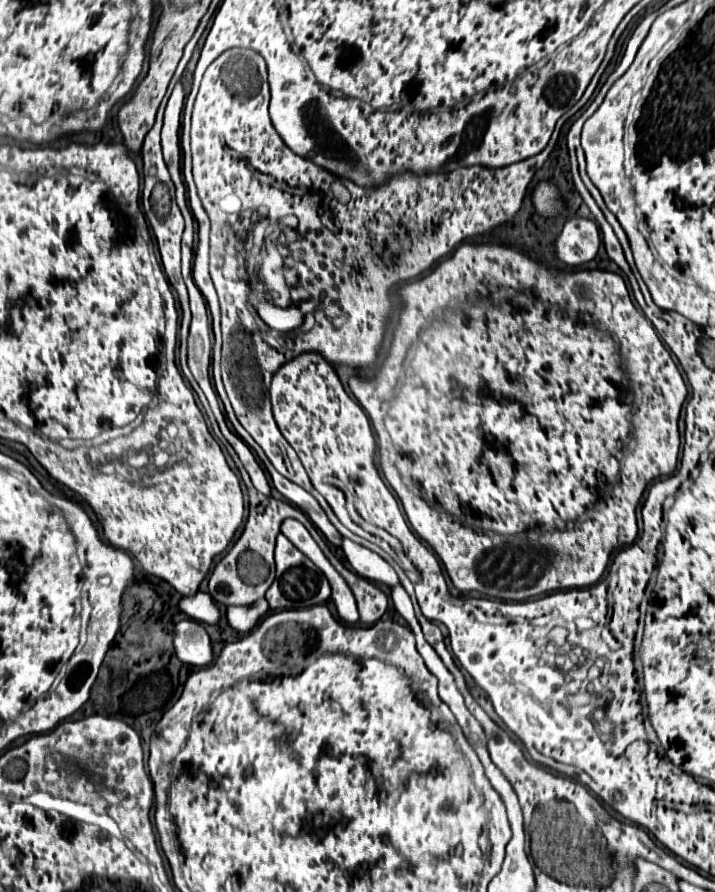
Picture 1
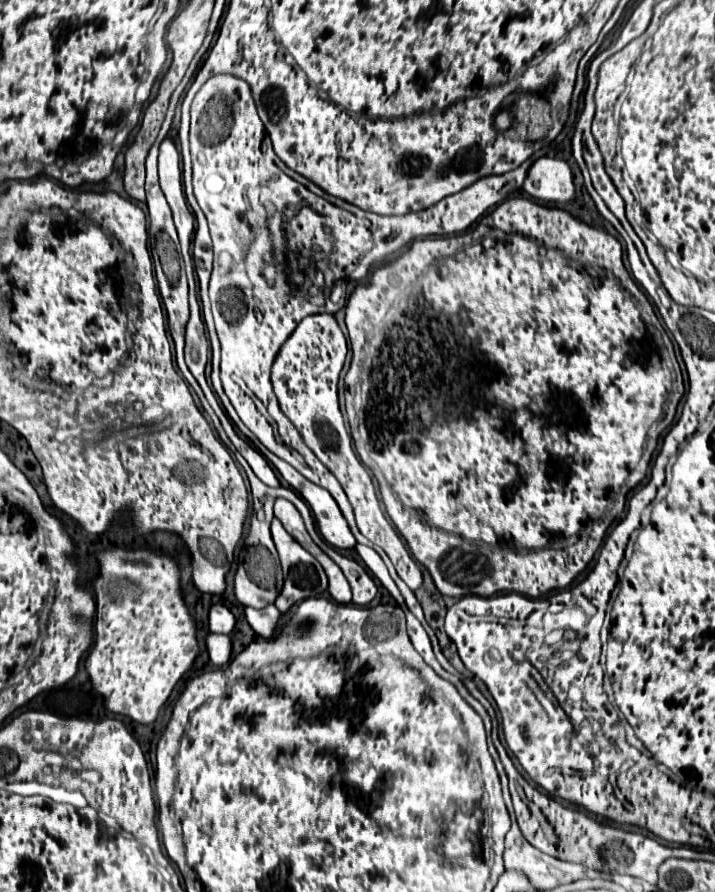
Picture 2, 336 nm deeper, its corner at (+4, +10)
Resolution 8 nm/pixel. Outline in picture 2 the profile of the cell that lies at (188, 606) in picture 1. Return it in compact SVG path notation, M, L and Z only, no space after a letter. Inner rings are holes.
M213 604L209 608L209 630L217 634L229 634L235 626L235 616L223 606L223 604Z

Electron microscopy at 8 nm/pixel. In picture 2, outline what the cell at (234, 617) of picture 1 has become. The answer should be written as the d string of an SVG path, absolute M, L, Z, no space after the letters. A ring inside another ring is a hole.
M269 604L267 608L261 608L261 610L245 608L245 618L247 618L249 626L263 638L273 636L279 616L281 616L281 612L273 604Z

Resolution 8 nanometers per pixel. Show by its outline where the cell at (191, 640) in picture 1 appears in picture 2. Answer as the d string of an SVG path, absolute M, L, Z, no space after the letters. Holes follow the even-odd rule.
M207 632L205 636L207 644L207 654L215 666L225 666L229 656L231 656L231 640L227 634L213 634Z

